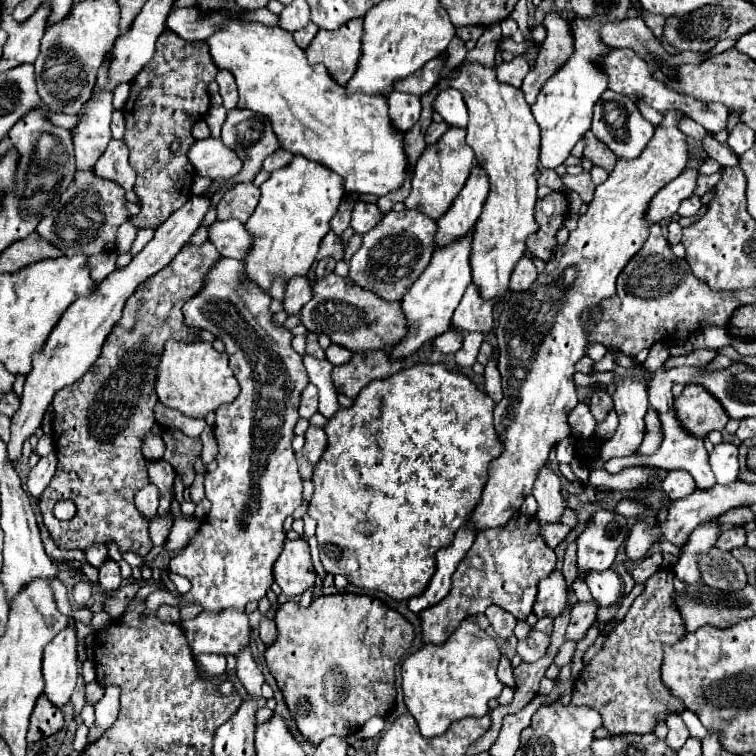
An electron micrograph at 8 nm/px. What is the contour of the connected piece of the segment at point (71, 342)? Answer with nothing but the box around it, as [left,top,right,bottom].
[6,195,210,465]

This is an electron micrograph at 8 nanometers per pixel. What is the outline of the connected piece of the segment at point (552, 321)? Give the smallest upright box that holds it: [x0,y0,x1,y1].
[468,111,688,533]

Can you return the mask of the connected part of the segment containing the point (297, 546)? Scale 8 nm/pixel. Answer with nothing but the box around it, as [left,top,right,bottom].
[272,539,316,597]

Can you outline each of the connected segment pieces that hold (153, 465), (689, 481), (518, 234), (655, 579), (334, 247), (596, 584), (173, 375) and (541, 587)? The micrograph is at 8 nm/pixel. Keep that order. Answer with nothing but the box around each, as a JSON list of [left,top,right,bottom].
[[146,461,174,515],[662,471,696,501],[448,63,540,301],[572,569,686,735],[316,231,344,261],[586,569,622,607],[154,341,240,417],[534,571,566,619]]

